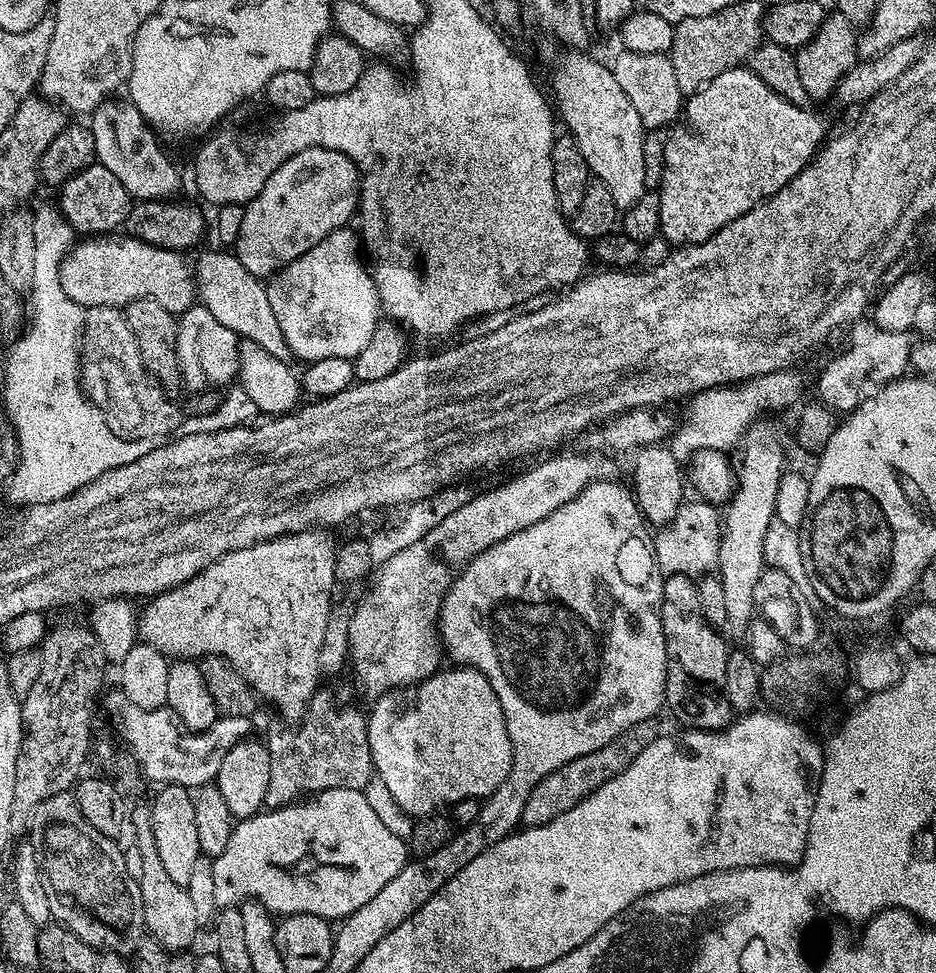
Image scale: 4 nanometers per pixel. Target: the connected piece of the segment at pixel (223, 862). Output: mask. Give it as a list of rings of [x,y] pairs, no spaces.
[[[327,788],[324,792],[309,795],[297,803],[288,805],[287,808],[261,810],[256,815],[239,821],[230,834],[230,842],[226,842],[226,850],[222,850],[222,854],[218,854],[212,860],[214,902],[217,909],[235,908],[244,902],[239,900],[244,900],[247,896],[254,896],[260,899],[257,901],[276,918],[293,916],[294,914],[318,914],[318,918],[323,920],[339,922],[344,917],[354,914],[354,910],[358,910],[360,906],[366,906],[366,902],[370,902],[370,898],[374,898],[374,894],[378,894],[378,890],[382,890],[382,886],[386,886],[386,882],[390,882],[390,878],[396,877],[398,870],[402,870],[404,865],[408,863],[410,848],[405,837],[403,840],[394,829],[388,828],[387,822],[380,817],[379,810],[364,795],[365,793],[358,788]]]

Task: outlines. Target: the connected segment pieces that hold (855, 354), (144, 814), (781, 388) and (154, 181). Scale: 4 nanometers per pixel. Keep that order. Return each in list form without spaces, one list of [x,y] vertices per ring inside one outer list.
[[[876,328],[865,336],[860,336],[845,352],[840,352],[824,368],[820,381],[816,384],[819,403],[836,414],[852,412],[866,398],[878,394],[892,381],[901,379],[909,371],[909,360],[914,343],[907,331],[890,333],[889,330]]]
[[[147,807],[131,809],[130,828],[131,831],[132,828],[136,831],[134,845],[142,854],[143,859],[143,873],[139,882],[142,894],[142,914],[147,935],[157,940],[172,954],[191,949],[193,947],[191,944],[196,940],[196,931],[202,928],[202,922],[198,918],[198,910],[194,910],[194,902],[190,899],[187,887],[173,882],[158,858],[158,846],[154,846],[154,830]]]
[[[783,368],[769,375],[754,376],[737,384],[720,385],[695,393],[684,414],[684,427],[675,431],[668,444],[675,460],[681,464],[689,463],[693,455],[703,449],[727,451],[743,439],[748,428],[757,421],[759,412],[780,410],[798,401],[802,394],[802,376],[790,369]]]
[[[106,98],[90,114],[96,160],[126,186],[133,201],[166,200],[177,195],[180,172],[164,153],[161,137],[127,98]]]

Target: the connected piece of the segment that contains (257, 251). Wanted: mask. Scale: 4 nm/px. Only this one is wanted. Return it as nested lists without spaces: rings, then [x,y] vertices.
[[[304,148],[302,154],[294,154],[266,178],[266,186],[246,205],[234,255],[250,274],[271,277],[357,215],[360,178],[354,162],[332,148]]]

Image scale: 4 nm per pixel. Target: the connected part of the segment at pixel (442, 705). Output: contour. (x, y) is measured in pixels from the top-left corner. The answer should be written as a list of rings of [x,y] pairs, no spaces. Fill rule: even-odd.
[[[463,666],[449,667],[449,672],[445,670],[437,670],[433,676],[426,680],[421,680],[415,686],[407,688],[394,688],[385,696],[379,696],[371,705],[372,713],[367,713],[368,722],[368,741],[370,742],[370,754],[372,755],[372,766],[378,780],[384,783],[384,788],[388,791],[388,796],[411,818],[423,818],[433,815],[443,804],[453,806],[463,799],[468,798],[487,798],[494,790],[498,790],[498,786],[502,786],[502,782],[506,782],[506,778],[512,769],[512,743],[510,742],[510,734],[506,726],[506,718],[502,706],[498,702],[498,694],[494,694],[494,690],[490,686],[490,682],[478,670],[473,668],[465,668]]]

